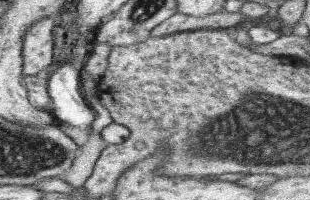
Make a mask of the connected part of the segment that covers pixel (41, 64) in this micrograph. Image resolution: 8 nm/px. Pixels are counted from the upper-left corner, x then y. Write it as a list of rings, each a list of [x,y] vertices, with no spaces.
[[[58,17],[38,21],[22,39],[23,75],[36,75],[52,64],[52,31],[58,23]]]

